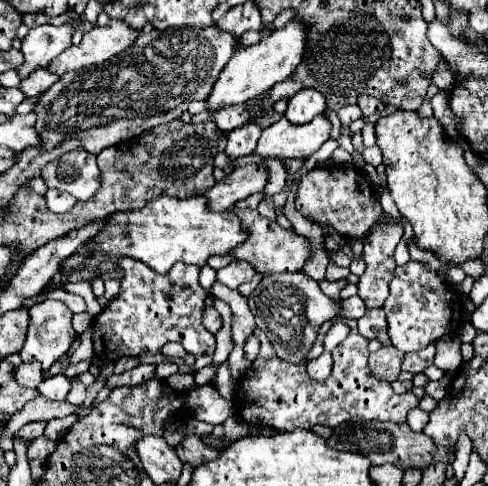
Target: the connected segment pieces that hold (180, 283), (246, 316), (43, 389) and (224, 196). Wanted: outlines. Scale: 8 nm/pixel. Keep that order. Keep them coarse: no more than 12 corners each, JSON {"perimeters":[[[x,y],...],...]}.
{"perimeters":[[[120,257],[120,293],[94,319],[102,361],[162,363],[180,343],[212,363],[200,267],[154,273]],[[214,283],[210,293],[232,309],[229,369],[239,379],[244,341],[254,331],[246,297]],[[66,375],[42,381],[38,391],[46,399],[64,401],[72,387]],[[264,165],[236,167],[206,193],[210,209],[264,191]]]}

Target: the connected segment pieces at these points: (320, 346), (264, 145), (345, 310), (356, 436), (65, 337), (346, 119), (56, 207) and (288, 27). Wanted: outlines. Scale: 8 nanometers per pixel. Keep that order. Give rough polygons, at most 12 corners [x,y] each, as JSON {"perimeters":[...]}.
{"perimeters":[[[326,321],[318,331],[314,349],[310,351],[310,361],[322,355],[324,351],[324,335],[332,327],[334,321]],[[318,115],[304,125],[286,117],[262,131],[256,153],[308,159],[330,139]],[[360,297],[342,301],[342,317],[360,319],[366,305]],[[350,419],[328,445],[368,455],[372,465],[426,469],[452,463],[406,423]],[[54,299],[30,309],[22,361],[50,369],[74,343],[72,311]],[[348,105],[338,111],[342,127],[362,117],[358,105]],[[48,189],[46,207],[52,213],[66,213],[76,203],[70,193]],[[290,21],[234,53],[206,97],[208,111],[240,105],[302,61],[304,23]]]}

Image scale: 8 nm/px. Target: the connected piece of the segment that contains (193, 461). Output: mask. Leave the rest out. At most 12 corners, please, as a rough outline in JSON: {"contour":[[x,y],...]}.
{"contour":[[186,437],[176,447],[182,463],[192,469],[218,459],[224,447],[204,445],[200,437]]}

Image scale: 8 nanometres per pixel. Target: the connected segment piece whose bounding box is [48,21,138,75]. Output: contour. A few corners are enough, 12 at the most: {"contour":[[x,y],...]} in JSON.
{"contour":[[124,21],[88,31],[48,69],[64,75],[100,65],[136,41]]}

